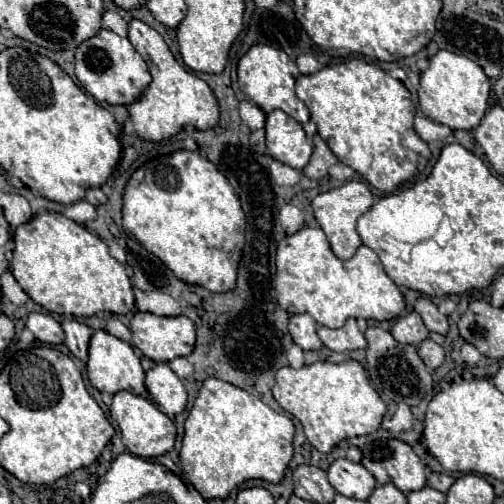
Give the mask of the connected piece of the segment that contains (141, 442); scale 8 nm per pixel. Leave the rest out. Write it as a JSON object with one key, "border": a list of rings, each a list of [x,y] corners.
{"border":[[[120,390],[112,398],[110,416],[118,424],[118,428],[122,432],[122,442],[132,454],[142,456],[142,458],[154,458],[154,456],[162,456],[174,448],[176,426],[150,400],[146,400],[142,396],[134,396],[128,390]]]}

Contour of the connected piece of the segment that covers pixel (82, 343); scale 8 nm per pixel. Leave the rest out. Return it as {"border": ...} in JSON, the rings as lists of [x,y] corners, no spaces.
{"border":[[[64,320],[62,322],[62,328],[66,332],[66,340],[64,344],[68,346],[68,350],[80,358],[80,360],[88,360],[88,342],[90,342],[90,336],[92,336],[92,330],[78,322],[78,320]]]}

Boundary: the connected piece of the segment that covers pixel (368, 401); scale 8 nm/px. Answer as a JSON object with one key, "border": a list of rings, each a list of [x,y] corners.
{"border":[[[358,360],[340,364],[314,362],[298,370],[290,366],[280,368],[272,394],[288,414],[302,422],[308,442],[320,452],[330,452],[344,438],[376,432],[386,414],[386,404],[370,386],[368,374]]]}

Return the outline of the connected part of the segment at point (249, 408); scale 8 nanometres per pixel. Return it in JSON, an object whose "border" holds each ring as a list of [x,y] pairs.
{"border":[[[218,378],[204,380],[198,398],[186,418],[184,424],[184,440],[180,450],[180,464],[184,470],[184,478],[206,498],[226,498],[230,490],[246,480],[266,480],[266,482],[282,482],[288,462],[292,458],[292,438],[294,424],[288,416],[274,412],[268,408],[258,396]]]}

